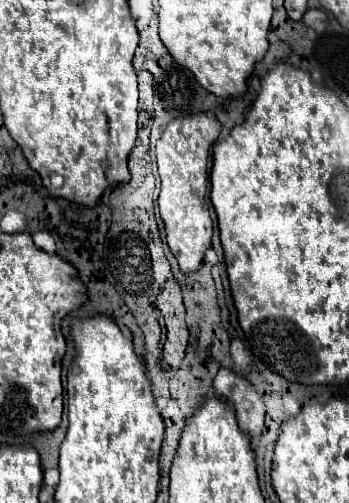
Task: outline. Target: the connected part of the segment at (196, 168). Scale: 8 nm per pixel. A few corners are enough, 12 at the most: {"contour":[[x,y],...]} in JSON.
{"contour":[[174,118],[156,144],[158,208],[184,274],[212,240],[220,122]]}

